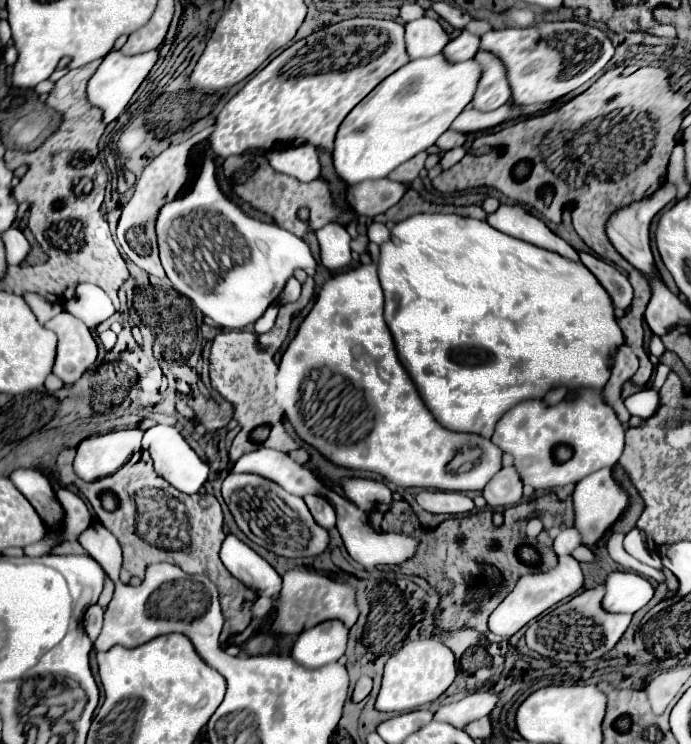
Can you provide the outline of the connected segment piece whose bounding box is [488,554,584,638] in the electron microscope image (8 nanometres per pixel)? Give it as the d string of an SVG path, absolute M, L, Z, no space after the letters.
M562 554L558 558L557 568L552 568L550 572L540 572L540 574L526 574L518 580L516 588L498 604L498 608L490 614L488 618L488 628L492 634L510 638L514 636L522 626L526 626L530 620L538 618L542 612L552 608L554 604L562 602L568 596L574 596L582 590L584 585L584 576L577 561L566 561L567 555Z

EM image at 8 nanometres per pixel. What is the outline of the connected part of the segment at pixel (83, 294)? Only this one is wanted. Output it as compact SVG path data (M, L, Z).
M86 282L80 284L76 288L76 296L66 302L66 310L72 316L80 318L90 330L94 330L98 324L114 314L114 304L102 288Z

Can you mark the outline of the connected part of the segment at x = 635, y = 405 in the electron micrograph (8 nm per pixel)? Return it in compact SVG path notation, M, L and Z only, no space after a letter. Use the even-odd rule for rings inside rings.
M640 390L628 398L624 398L624 406L628 408L628 412L632 416L638 416L638 418L650 418L654 416L654 412L658 410L658 398L654 396L654 390Z

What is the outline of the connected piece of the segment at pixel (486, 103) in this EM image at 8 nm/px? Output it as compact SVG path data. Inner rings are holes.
M478 52L474 60L482 66L482 76L472 100L472 106L480 112L492 112L510 100L510 86L504 76L504 66L496 56Z

